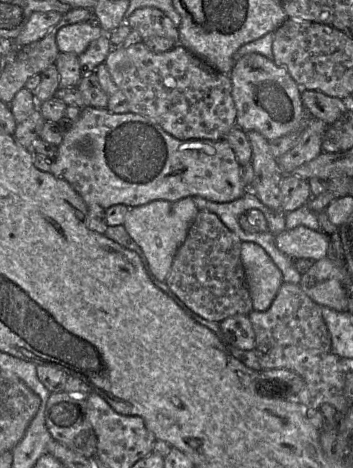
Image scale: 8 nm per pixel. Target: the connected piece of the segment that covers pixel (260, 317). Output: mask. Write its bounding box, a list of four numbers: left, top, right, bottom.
[248,282,331,354]

